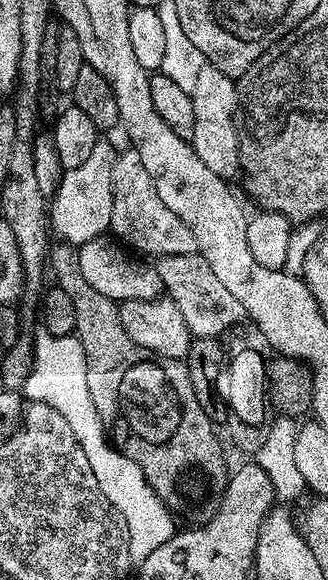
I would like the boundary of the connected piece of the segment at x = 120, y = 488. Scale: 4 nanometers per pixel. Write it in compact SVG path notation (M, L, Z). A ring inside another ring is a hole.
M38 328L32 337L32 353L34 363L20 387L21 393L30 402L43 402L48 404L48 408L56 408L56 412L68 420L72 432L76 432L76 440L80 440L80 448L84 448L84 456L88 456L92 476L96 476L104 496L128 524L131 563L141 564L145 558L152 556L152 552L156 552L156 548L160 548L160 544L175 534L175 515L158 499L144 472L140 472L140 464L130 462L128 456L115 450L107 431L102 429L102 421L94 410L94 401L88 392L86 357L78 337L74 334L56 336L45 328Z

